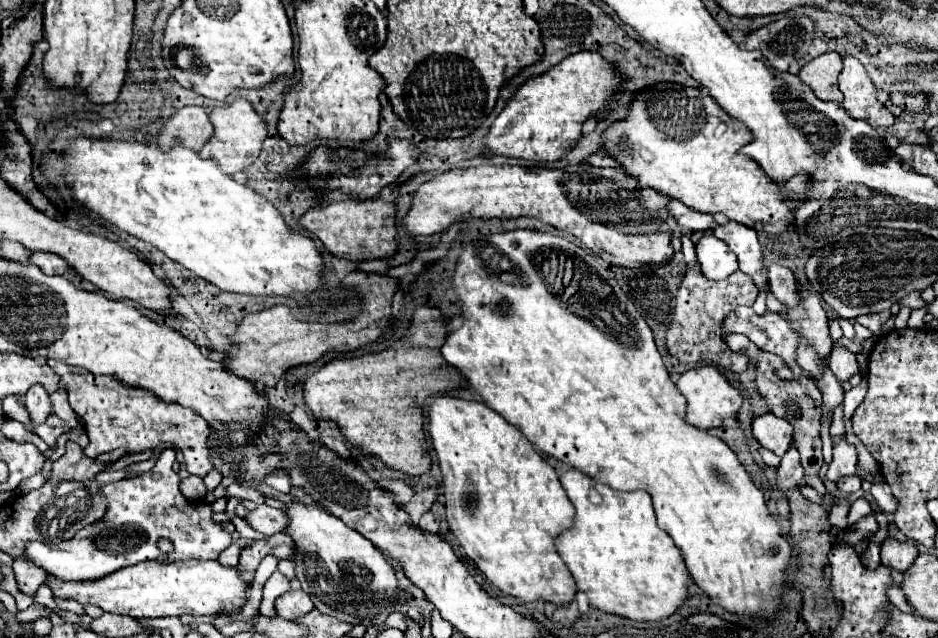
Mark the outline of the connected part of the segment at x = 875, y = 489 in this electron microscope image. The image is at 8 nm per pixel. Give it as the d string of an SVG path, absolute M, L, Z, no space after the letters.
M873 483L873 485L871 485L871 495L873 495L873 499L877 501L879 509L881 509L885 515L893 517L893 513L897 511L897 509L895 509L895 507L897 507L897 501L895 501L889 485L887 485L887 483Z

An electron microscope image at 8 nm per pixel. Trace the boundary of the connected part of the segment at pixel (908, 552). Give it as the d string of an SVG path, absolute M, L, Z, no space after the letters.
M885 539L881 547L881 559L885 567L893 567L897 571L905 571L909 561L913 561L919 555L914 541L897 541L897 539Z

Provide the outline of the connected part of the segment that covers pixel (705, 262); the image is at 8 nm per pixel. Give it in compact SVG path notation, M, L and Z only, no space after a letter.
M703 235L697 241L695 251L697 251L697 261L701 265L701 271L707 279L713 281L727 279L731 273L737 271L737 257L715 235Z

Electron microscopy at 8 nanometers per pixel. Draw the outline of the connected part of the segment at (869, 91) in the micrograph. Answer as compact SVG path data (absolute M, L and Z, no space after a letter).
M845 57L839 75L839 89L843 93L843 109L853 119L867 121L871 127L891 127L895 117L885 105L877 101L877 89L865 73L865 67L855 57Z

